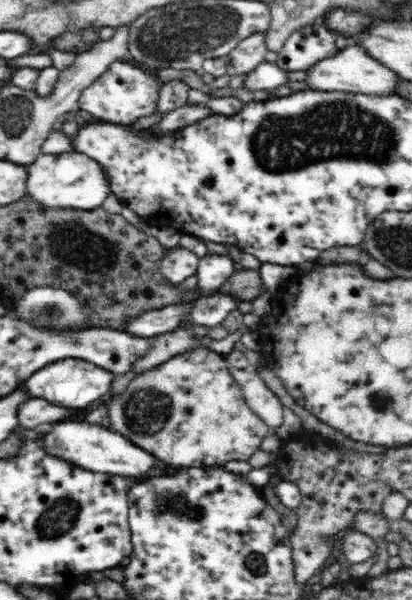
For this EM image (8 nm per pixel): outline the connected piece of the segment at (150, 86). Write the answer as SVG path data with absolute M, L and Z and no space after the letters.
M113 62L102 76L82 90L78 98L80 110L90 113L99 121L124 126L133 124L139 118L150 116L156 112L158 93L164 84L152 75L151 69L154 68L140 68L136 66L136 62Z

